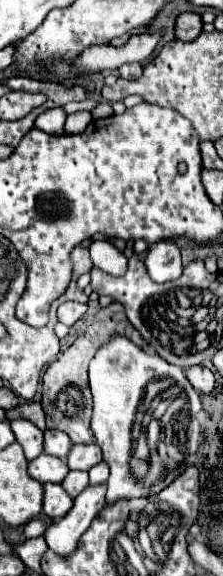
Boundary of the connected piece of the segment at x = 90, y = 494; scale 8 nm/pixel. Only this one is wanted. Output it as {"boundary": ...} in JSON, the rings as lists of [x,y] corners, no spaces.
{"boundary":[[[105,484],[101,486],[87,486],[75,500],[73,508],[63,516],[59,522],[53,522],[47,532],[47,544],[49,550],[53,550],[59,556],[71,556],[81,540],[81,536],[87,532],[91,520],[103,510],[105,506]]]}

